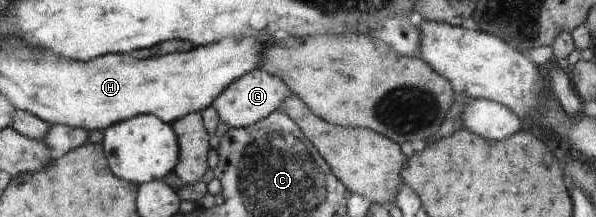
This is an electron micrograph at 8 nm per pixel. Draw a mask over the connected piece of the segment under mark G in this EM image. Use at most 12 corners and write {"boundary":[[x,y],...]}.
{"boundary":[[256,68],[214,102],[220,122],[247,127],[281,110],[283,79]]}

